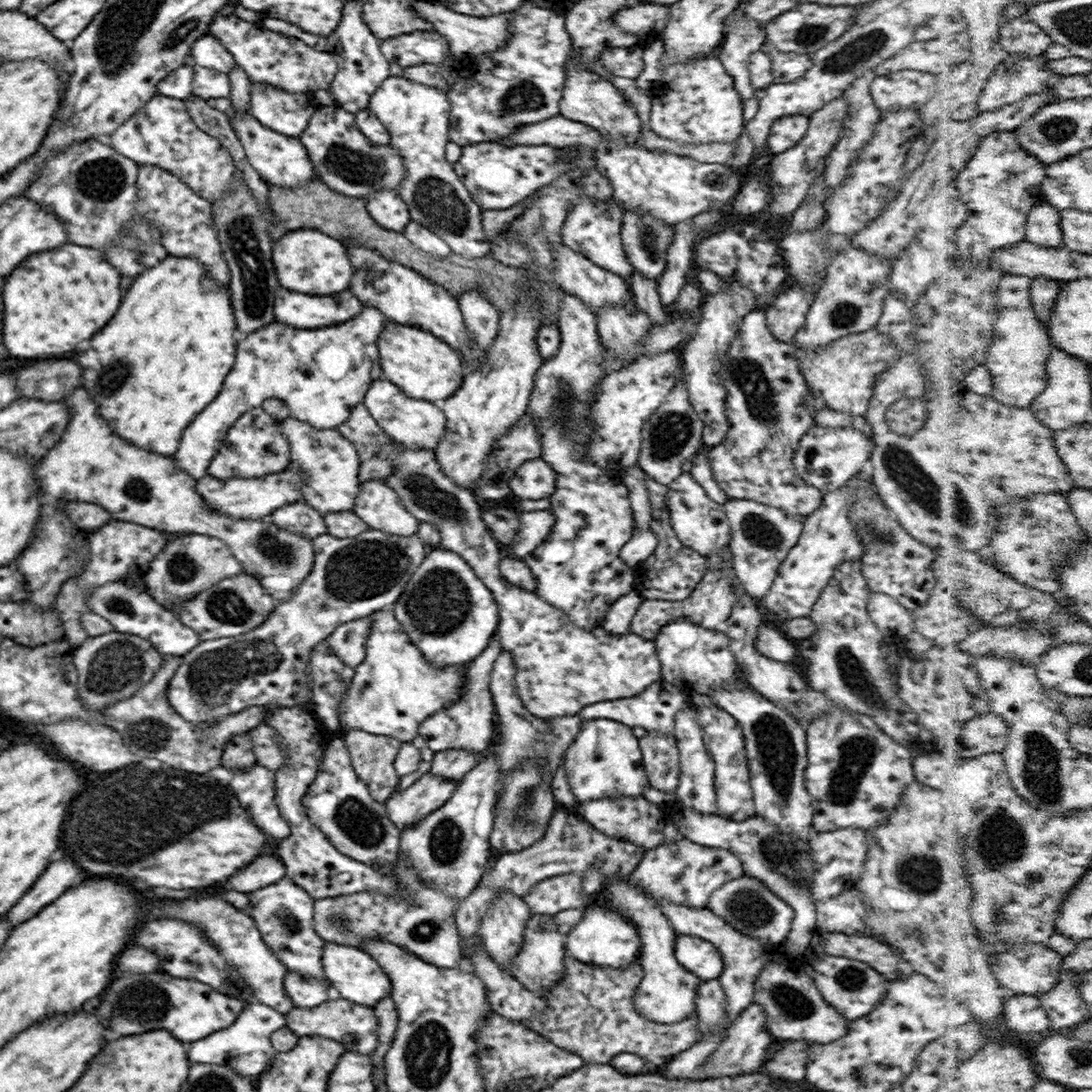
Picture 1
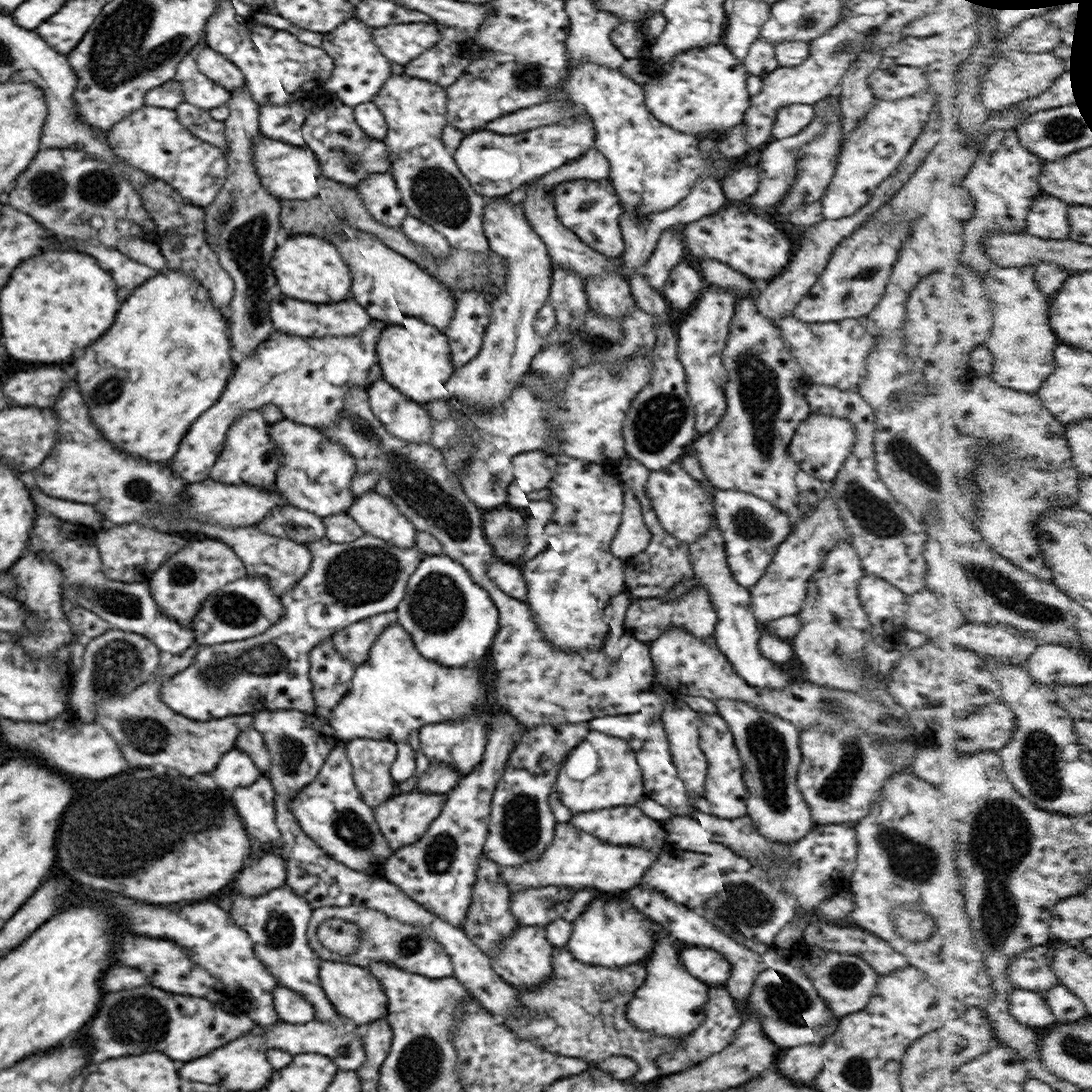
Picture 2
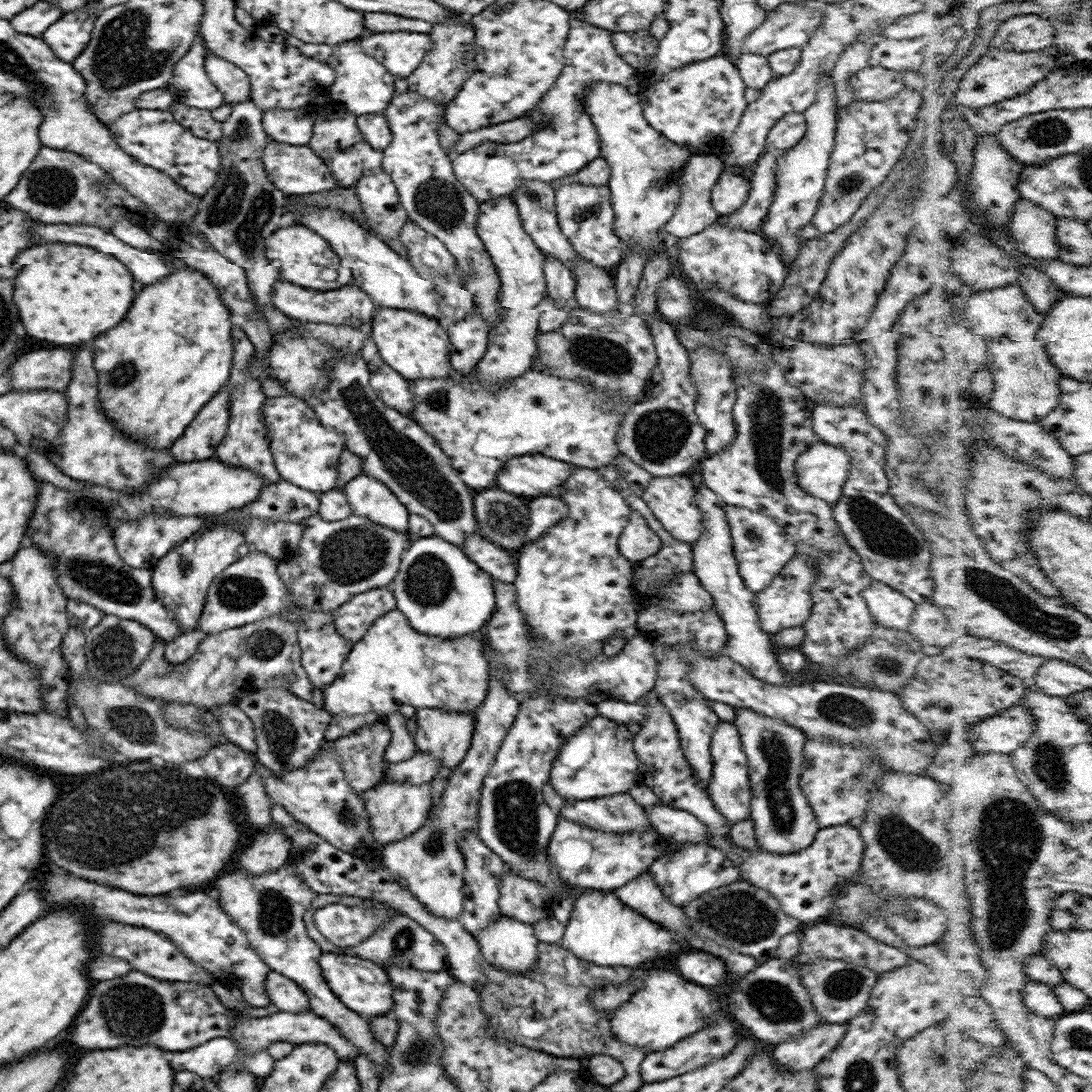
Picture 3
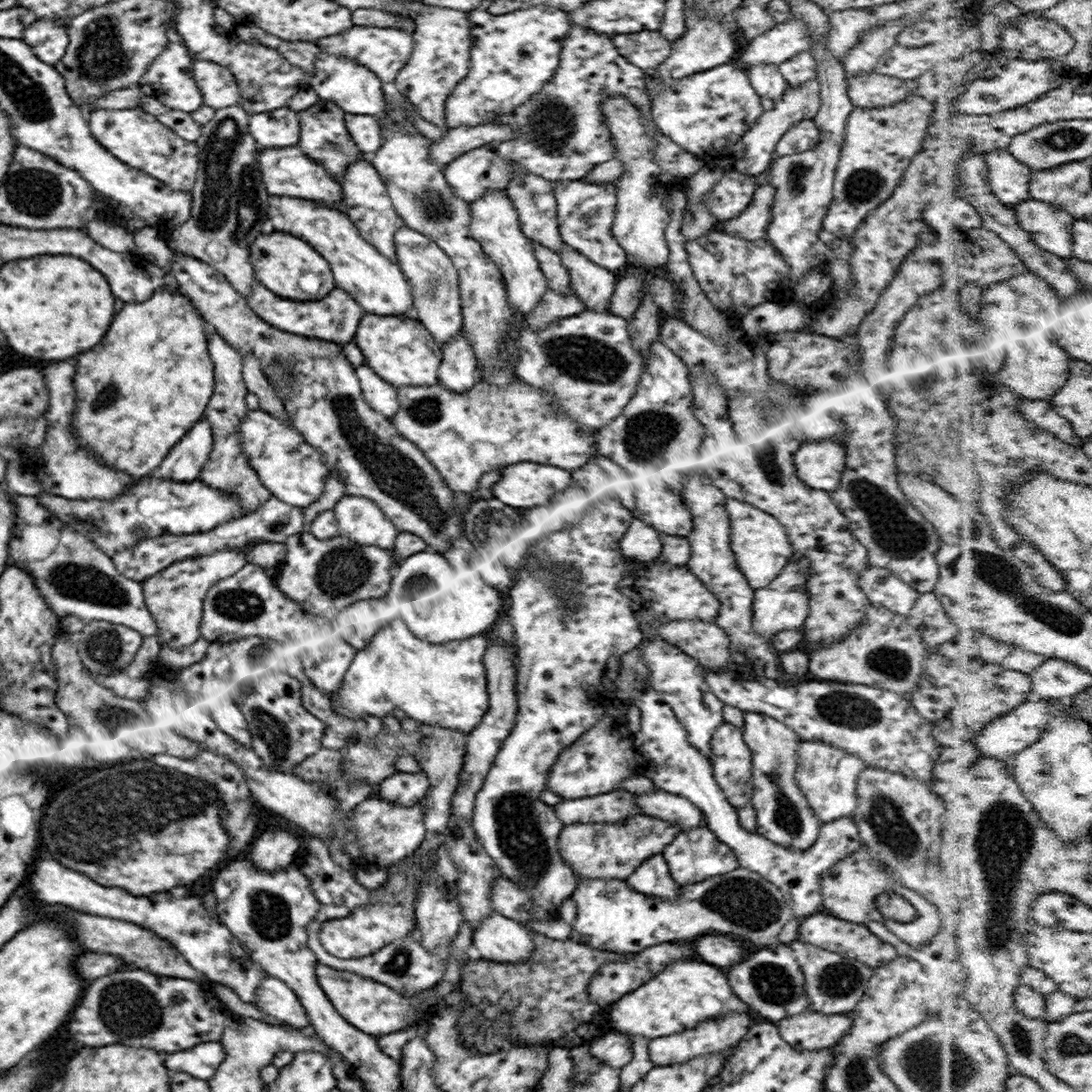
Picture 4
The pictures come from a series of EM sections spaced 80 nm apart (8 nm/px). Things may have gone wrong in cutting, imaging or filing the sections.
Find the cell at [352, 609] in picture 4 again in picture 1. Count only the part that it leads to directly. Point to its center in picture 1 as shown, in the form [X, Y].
[348, 641]

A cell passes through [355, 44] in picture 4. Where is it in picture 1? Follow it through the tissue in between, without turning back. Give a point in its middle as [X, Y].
[411, 50]

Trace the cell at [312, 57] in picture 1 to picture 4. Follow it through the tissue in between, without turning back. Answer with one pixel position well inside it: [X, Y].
[267, 82]

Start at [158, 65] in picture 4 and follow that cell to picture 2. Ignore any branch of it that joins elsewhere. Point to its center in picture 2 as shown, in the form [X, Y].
[200, 92]

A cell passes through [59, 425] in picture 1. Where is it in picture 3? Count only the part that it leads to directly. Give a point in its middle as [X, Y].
[32, 415]

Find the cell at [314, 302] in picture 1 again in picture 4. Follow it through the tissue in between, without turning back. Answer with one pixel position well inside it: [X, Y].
[335, 319]

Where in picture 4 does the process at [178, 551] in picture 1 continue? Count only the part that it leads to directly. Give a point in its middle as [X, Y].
[176, 598]

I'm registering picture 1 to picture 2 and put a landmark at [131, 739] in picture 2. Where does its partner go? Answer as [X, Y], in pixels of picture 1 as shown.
[126, 735]

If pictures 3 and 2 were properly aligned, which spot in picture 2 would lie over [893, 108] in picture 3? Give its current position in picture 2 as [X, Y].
[906, 103]

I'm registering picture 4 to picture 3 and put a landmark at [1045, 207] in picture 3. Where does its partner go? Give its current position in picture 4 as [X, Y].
[1058, 208]

